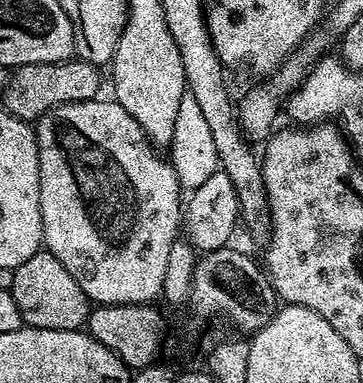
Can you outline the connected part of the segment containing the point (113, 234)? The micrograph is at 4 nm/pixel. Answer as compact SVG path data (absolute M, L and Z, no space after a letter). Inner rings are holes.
M115 99L75 101L46 111L34 123L40 168L43 244L74 275L96 305L146 305L164 291L166 259L182 227L182 190L171 160L159 157L136 121Z

